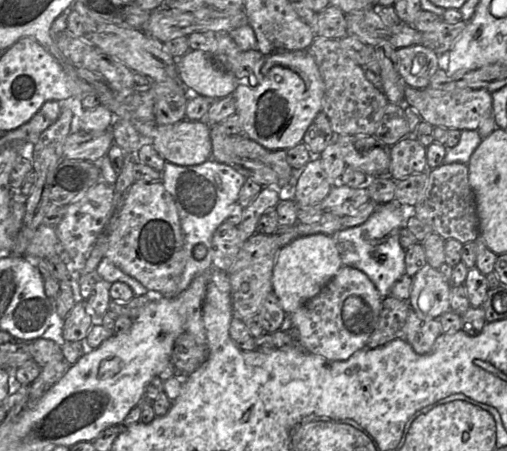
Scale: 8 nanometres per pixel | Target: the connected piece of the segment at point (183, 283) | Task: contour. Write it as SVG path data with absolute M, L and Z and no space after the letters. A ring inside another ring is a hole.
M212 158L202 164L192 166L165 163L161 182L173 197L179 213L184 235L185 267L175 291L170 295L163 295L164 297L177 297L187 289L197 275L214 270L213 234L225 222L233 206L237 203L240 189L245 180L246 177L236 169ZM197 244L202 244L206 248L205 257L199 260L193 257L193 249Z

